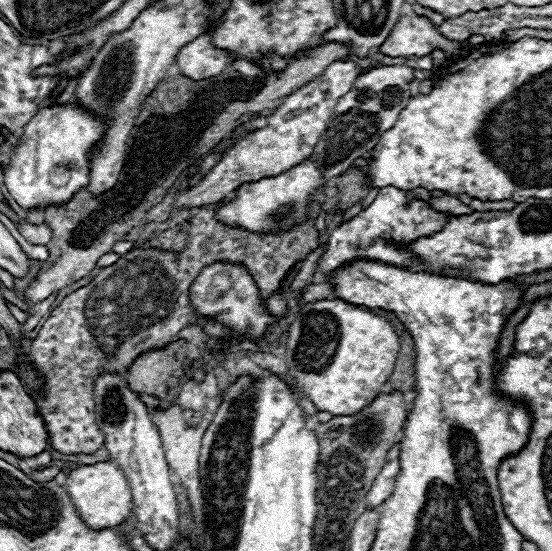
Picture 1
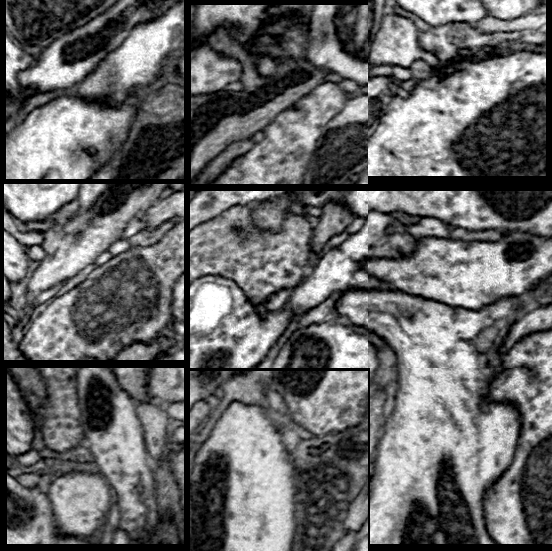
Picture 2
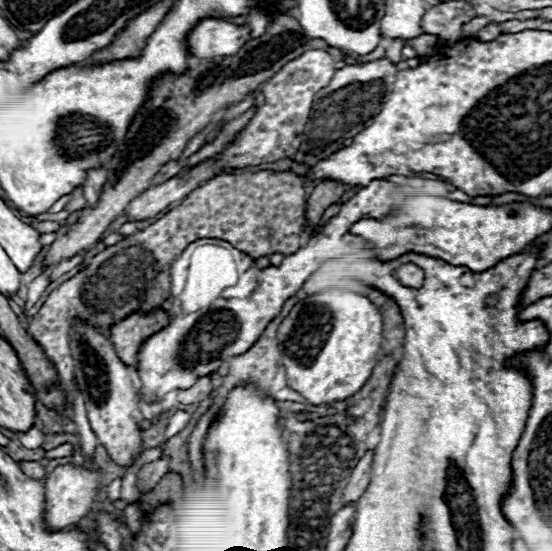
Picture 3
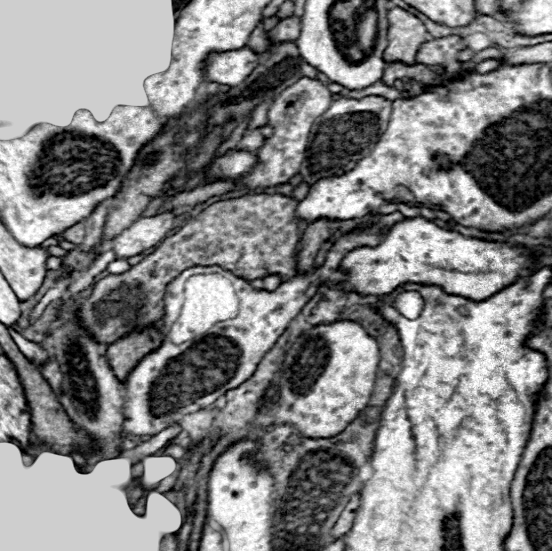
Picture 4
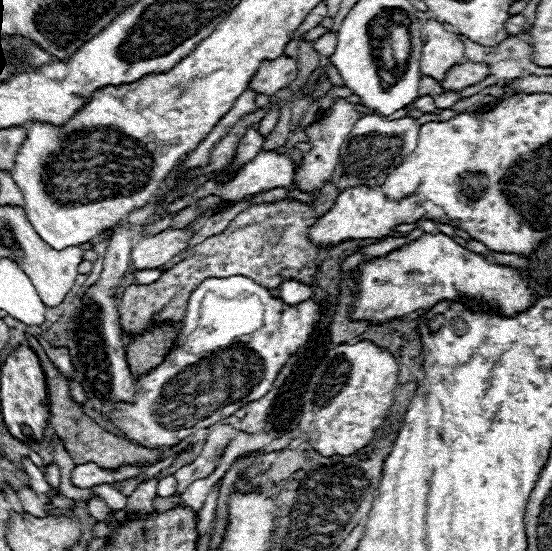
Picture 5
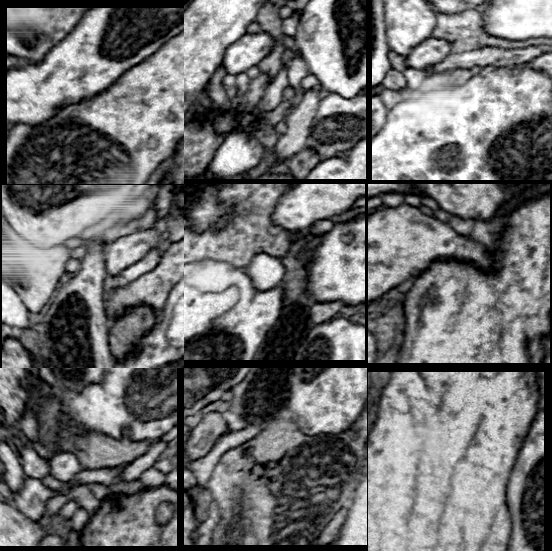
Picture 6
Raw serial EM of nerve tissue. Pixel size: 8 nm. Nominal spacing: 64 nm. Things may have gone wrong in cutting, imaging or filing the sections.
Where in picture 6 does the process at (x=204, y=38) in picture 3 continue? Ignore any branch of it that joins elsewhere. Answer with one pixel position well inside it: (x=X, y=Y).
(x=242, y=56)

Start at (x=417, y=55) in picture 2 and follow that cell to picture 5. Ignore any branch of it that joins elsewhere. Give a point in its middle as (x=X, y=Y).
(x=441, y=49)

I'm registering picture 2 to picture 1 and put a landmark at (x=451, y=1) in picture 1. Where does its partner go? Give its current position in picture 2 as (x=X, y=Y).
(x=435, y=12)

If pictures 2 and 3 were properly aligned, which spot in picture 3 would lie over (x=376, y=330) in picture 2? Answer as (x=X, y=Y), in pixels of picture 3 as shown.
(x=380, y=294)

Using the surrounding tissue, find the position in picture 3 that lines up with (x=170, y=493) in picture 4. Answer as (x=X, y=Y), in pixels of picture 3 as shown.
(x=177, y=466)

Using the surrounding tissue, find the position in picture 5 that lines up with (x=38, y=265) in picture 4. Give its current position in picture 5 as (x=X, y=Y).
(x=62, y=266)

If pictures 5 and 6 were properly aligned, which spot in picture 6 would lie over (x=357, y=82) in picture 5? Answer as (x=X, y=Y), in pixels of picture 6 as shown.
(x=321, y=61)

